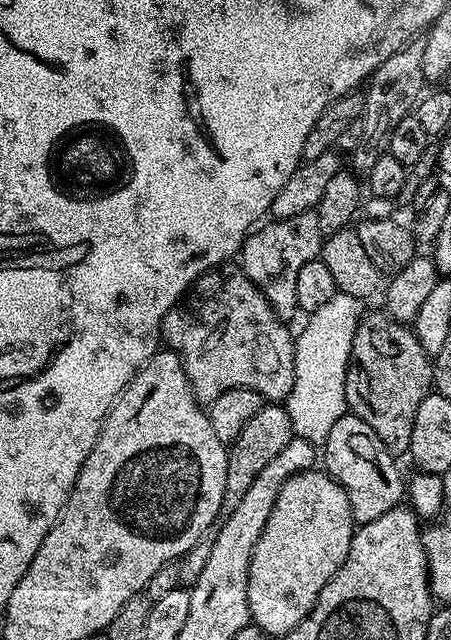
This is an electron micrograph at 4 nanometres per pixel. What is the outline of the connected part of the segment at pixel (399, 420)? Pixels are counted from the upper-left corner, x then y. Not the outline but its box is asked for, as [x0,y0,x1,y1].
[346,312,434,455]

